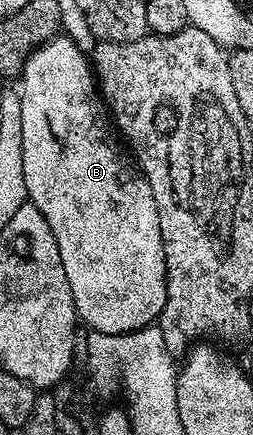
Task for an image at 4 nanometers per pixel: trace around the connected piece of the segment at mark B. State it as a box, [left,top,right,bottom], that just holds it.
[18,37,166,335]

